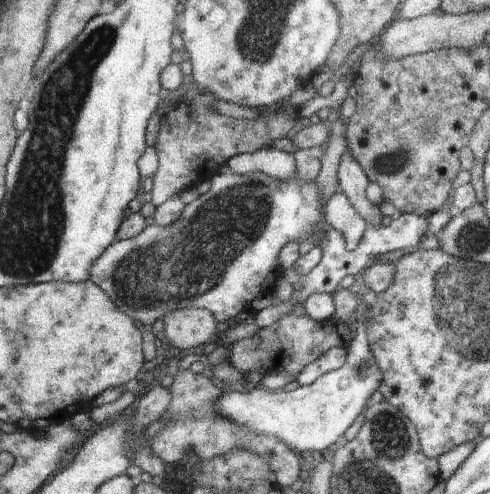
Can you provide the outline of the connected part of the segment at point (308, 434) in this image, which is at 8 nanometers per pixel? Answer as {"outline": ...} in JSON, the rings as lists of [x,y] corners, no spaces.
{"outline":[[[360,323],[356,336],[348,347],[347,359],[342,368],[322,374],[320,378],[309,384],[303,382],[300,387],[292,391],[267,390],[256,385],[253,390],[246,390],[246,392],[222,392],[222,396],[216,402],[216,412],[222,418],[226,418],[238,426],[248,428],[248,432],[276,436],[276,438],[283,440],[288,448],[296,450],[296,452],[308,451],[318,456],[325,448],[332,446],[352,426],[352,423],[359,418],[360,412],[364,411],[369,402],[378,397],[380,384],[382,384],[382,372],[380,372],[378,363],[372,354],[365,326]]]}

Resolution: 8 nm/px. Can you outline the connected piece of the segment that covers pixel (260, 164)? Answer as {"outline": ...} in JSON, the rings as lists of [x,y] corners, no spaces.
{"outline":[[[274,147],[261,148],[256,152],[233,156],[228,160],[227,165],[232,172],[242,174],[242,176],[250,172],[263,172],[266,176],[280,180],[280,182],[294,180],[297,176],[294,156],[274,149]]]}

